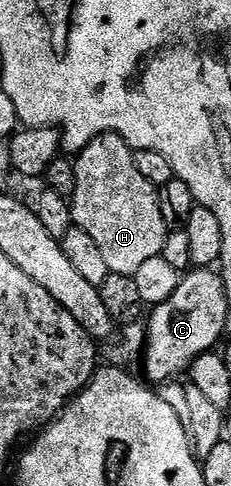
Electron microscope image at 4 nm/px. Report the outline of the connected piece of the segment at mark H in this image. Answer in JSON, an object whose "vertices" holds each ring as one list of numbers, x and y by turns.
{"vertices":[[100,135,95,137,95,141,91,141,83,148,75,159,75,193,71,196,71,208,73,212,73,222,79,229,89,234,90,237,99,245,99,250,103,252,103,257,107,260,107,269,115,275,134,275,139,273,139,269,147,261,151,261,151,257,159,257,163,245,167,241,170,229,163,221,163,209,161,208,161,196,158,188,151,185,151,181,145,180,139,169,135,165,135,152,129,146,127,141,123,141,121,135]]}

